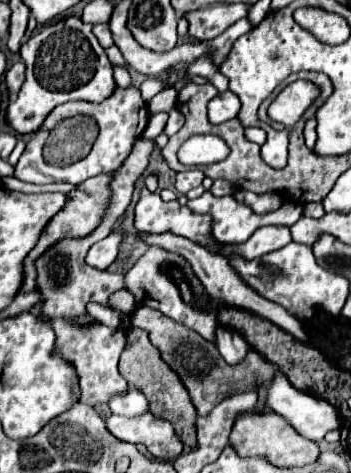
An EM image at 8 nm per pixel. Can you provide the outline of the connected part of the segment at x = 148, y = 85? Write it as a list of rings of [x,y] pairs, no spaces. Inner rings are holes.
[[[145,80],[139,87],[142,99],[145,102],[150,101],[157,93],[164,89],[161,80]]]

